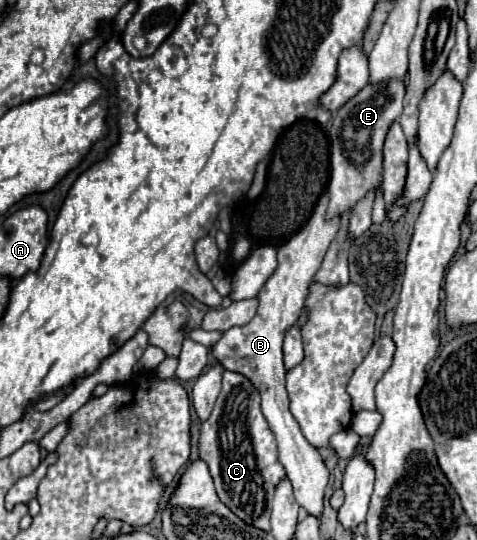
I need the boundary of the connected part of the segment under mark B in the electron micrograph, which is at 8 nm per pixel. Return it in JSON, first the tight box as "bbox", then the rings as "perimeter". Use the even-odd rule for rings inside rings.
{"bbox":[212,191,340,519],"perimeter":[[[328,191],[322,193],[318,199],[318,205],[314,207],[314,213],[310,215],[310,221],[294,235],[290,241],[286,241],[278,249],[278,267],[272,273],[272,277],[266,281],[262,291],[258,293],[258,311],[254,319],[244,327],[232,327],[224,331],[222,339],[212,347],[214,357],[222,363],[224,369],[234,371],[250,379],[250,383],[260,391],[262,397],[262,413],[270,425],[270,431],[276,437],[280,463],[286,469],[288,479],[294,487],[294,497],[300,507],[308,511],[308,515],[320,519],[324,511],[324,491],[328,485],[328,469],[318,453],[316,447],[312,447],[302,431],[298,421],[294,421],[290,407],[288,407],[288,395],[286,395],[286,369],[282,363],[282,339],[288,327],[292,327],[298,317],[300,309],[304,305],[304,299],[308,295],[308,287],[314,281],[316,271],[322,265],[322,259],[326,255],[326,249],[330,247],[332,239],[336,237],[340,229],[340,217],[326,219],[326,207],[328,207]]]}

